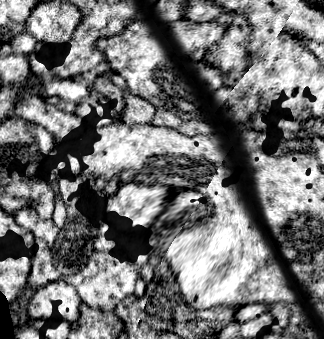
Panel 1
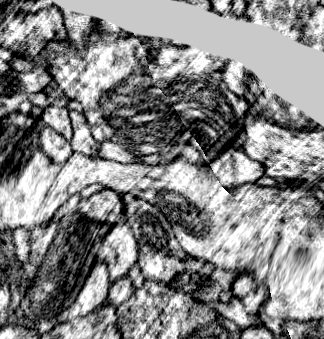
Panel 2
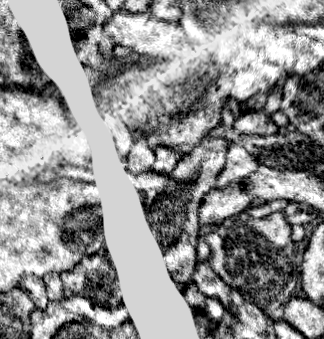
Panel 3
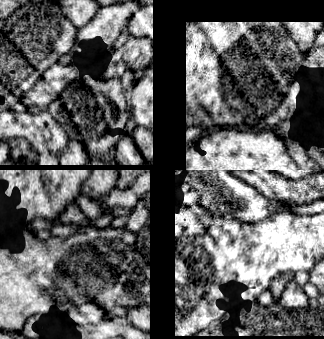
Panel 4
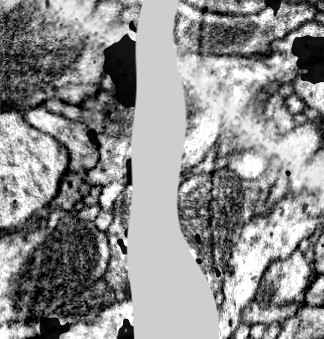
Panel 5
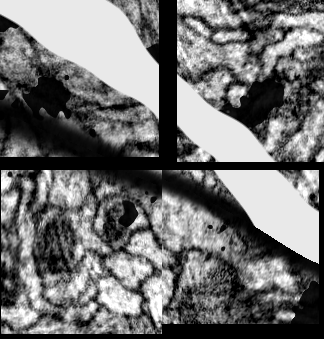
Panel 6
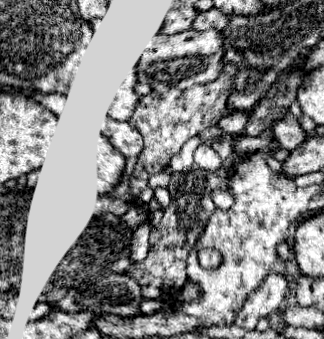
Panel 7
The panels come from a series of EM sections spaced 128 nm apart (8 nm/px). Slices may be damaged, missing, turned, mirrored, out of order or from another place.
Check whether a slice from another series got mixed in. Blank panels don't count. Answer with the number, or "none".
6

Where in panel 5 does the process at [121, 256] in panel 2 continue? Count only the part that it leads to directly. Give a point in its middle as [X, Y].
[270, 334]

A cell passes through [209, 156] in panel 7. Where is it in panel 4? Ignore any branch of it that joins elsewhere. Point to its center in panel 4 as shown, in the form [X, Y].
[81, 9]

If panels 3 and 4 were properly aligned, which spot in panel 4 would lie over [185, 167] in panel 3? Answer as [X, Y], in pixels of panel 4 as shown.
[35, 13]

